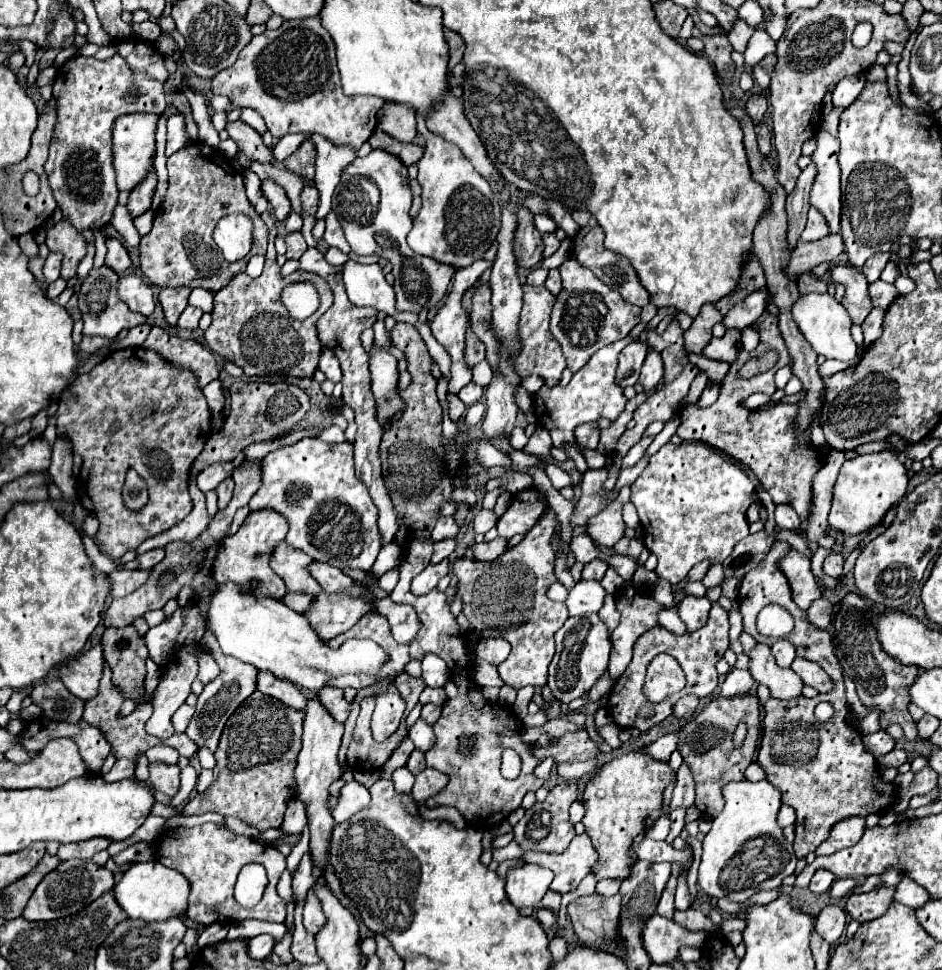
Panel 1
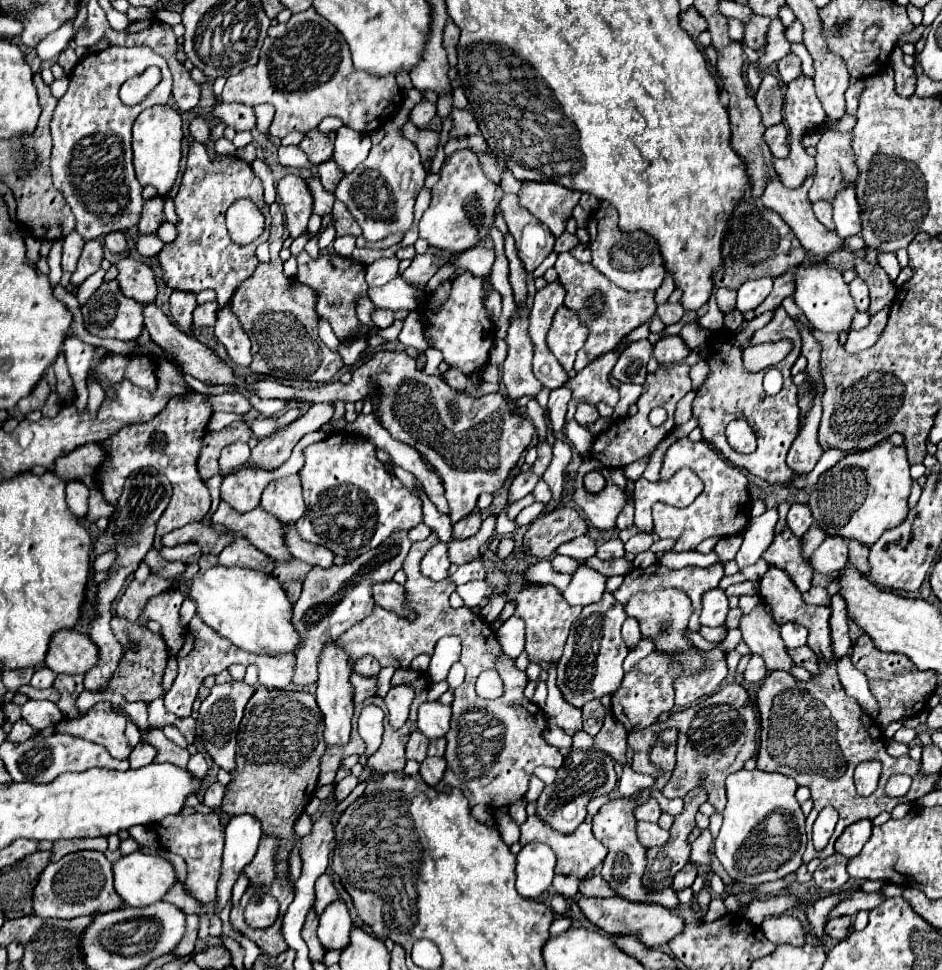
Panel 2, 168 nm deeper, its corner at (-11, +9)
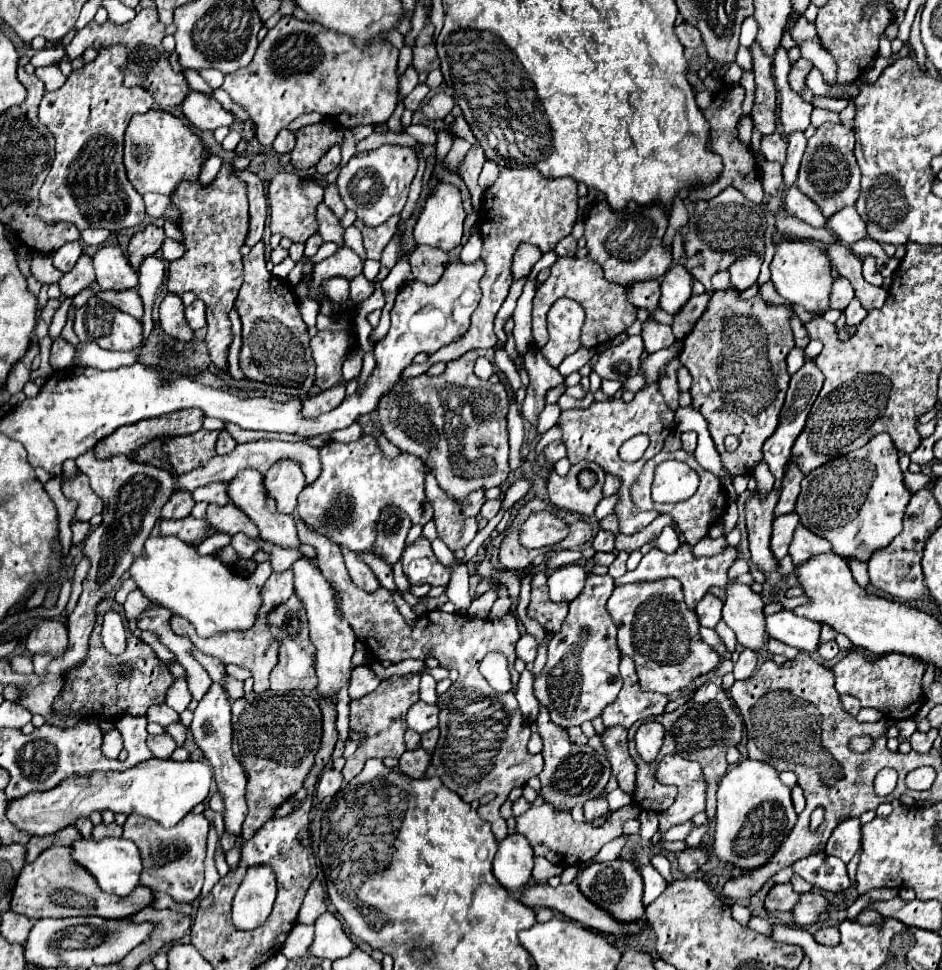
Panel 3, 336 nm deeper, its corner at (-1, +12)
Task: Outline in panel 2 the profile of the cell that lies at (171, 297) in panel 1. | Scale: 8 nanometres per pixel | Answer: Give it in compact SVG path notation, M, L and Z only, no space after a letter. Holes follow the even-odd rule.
M174 290L170 296L170 312L172 318L180 324L180 328L188 330L192 326L192 310L196 308L196 294Z

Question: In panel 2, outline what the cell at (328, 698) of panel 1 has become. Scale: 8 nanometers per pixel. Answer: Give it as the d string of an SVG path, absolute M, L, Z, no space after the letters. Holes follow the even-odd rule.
M354 672L350 676L350 682L354 686L354 704L360 704L366 698L376 694L376 678L366 678L366 676L360 676Z

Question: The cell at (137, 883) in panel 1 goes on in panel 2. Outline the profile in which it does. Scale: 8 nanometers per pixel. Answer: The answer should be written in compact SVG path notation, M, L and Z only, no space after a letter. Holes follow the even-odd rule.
M132 852L128 856L122 856L118 862L114 862L114 888L120 894L120 898L134 908L146 908L154 902L164 900L164 896L176 882L178 878L174 866L160 856Z

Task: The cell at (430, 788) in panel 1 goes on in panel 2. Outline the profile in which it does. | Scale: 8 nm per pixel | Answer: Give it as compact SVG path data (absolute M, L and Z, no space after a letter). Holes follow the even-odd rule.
M426 758L420 764L420 776L428 786L436 786L444 778L446 760L444 758Z

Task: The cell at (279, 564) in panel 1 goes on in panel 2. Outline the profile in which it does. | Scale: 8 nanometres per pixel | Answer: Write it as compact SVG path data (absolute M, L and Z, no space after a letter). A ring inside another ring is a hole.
M220 502L218 510L212 516L212 522L224 524L230 530L246 536L258 550L262 550L280 564L292 560L292 554L288 552L284 540L286 536L284 524L274 516L270 516L268 512L264 512L260 506L246 514L238 514L236 510L230 508L230 504Z

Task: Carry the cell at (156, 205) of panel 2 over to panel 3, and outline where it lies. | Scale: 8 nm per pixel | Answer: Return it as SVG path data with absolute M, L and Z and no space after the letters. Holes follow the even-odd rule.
M150 225L146 227L144 231L136 233L132 239L130 239L130 245L128 245L128 261L130 265L136 269L138 273L138 267L142 265L142 261L150 255L156 255L164 243L164 231Z

